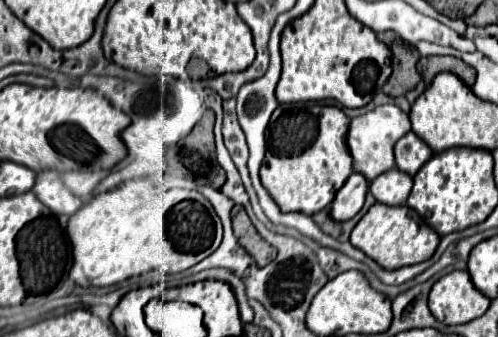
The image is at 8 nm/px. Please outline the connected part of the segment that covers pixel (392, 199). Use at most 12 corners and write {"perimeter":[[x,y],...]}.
{"perimeter":[[392,168],[370,182],[374,198],[406,204],[412,176]]}

